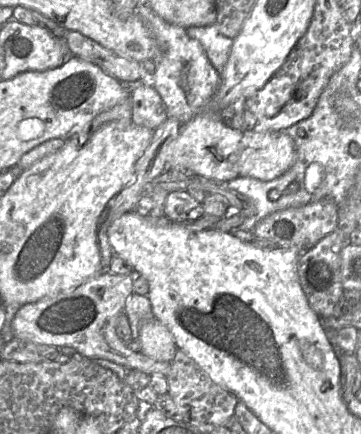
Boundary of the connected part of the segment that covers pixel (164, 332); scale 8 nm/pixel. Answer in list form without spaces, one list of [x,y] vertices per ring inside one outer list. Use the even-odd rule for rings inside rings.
[[[152,317],[142,322],[139,331],[139,351],[162,362],[171,362],[177,352],[174,337],[169,329]]]

